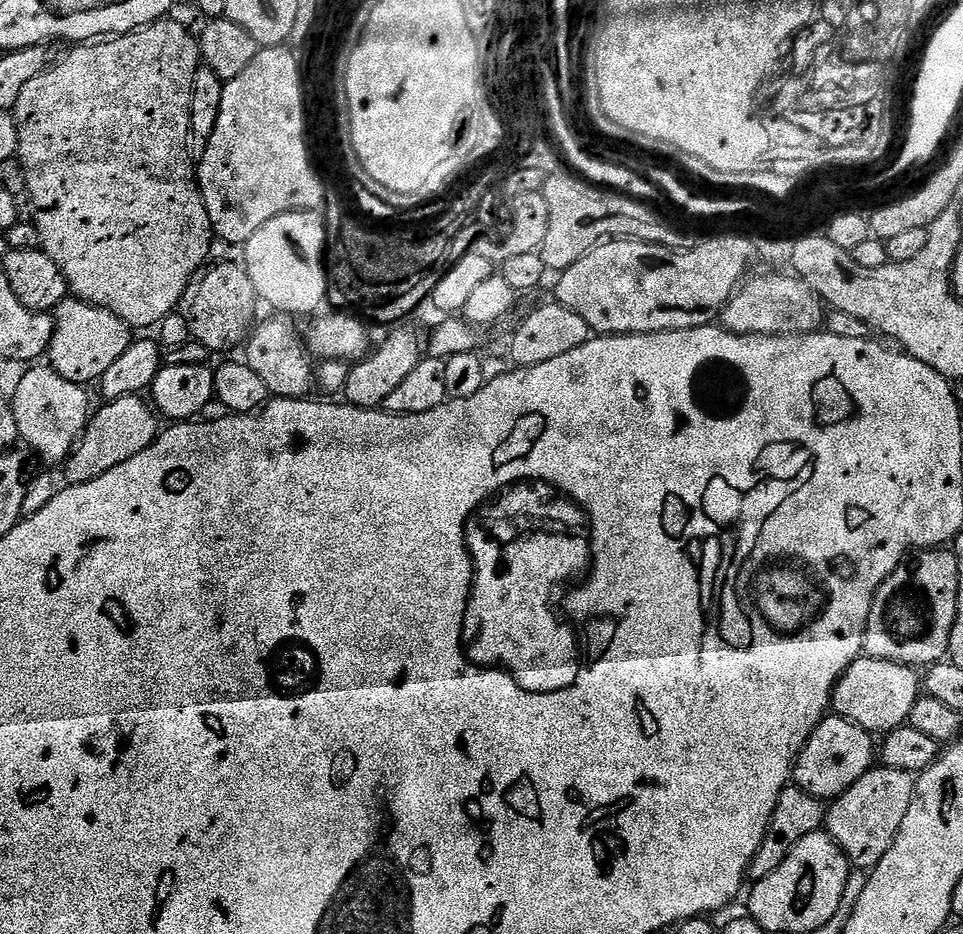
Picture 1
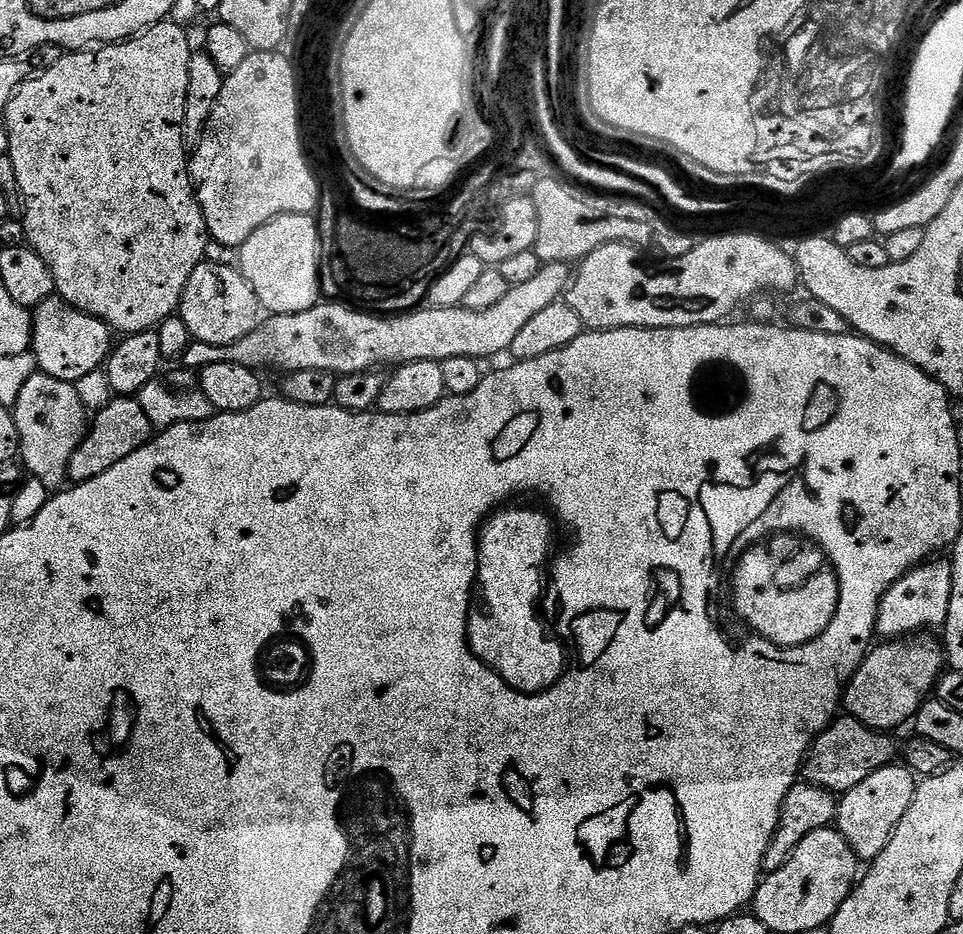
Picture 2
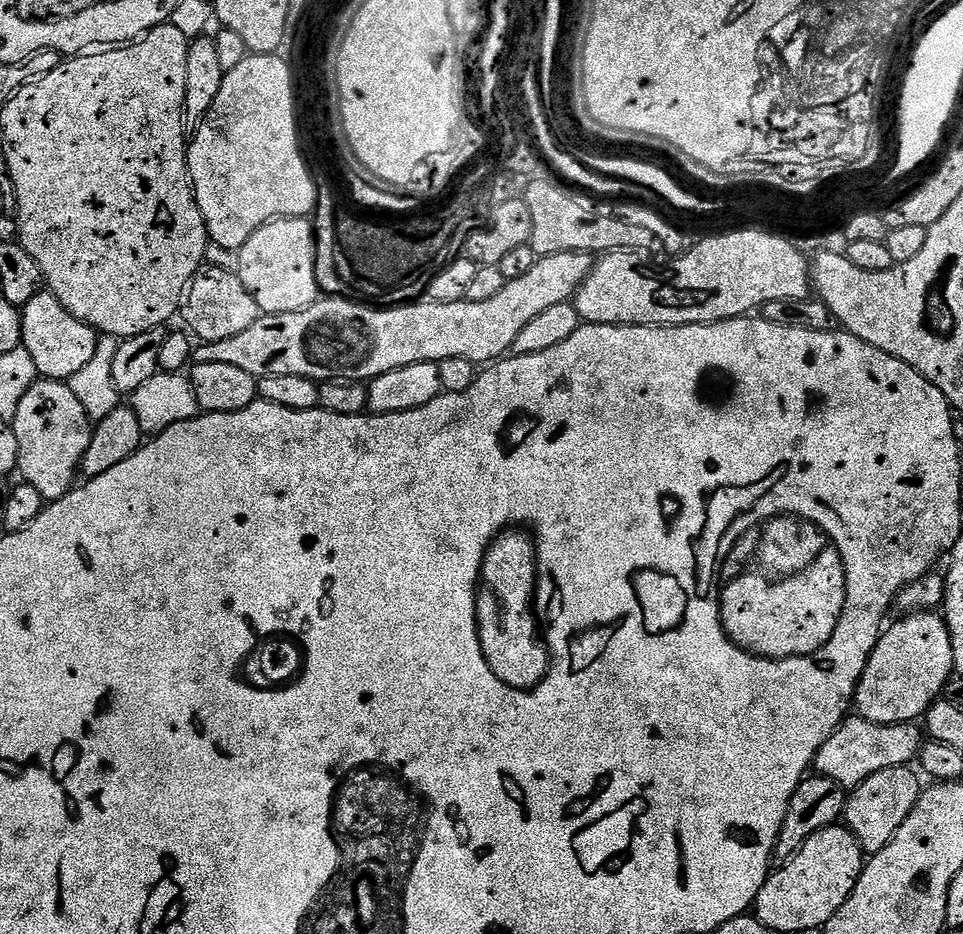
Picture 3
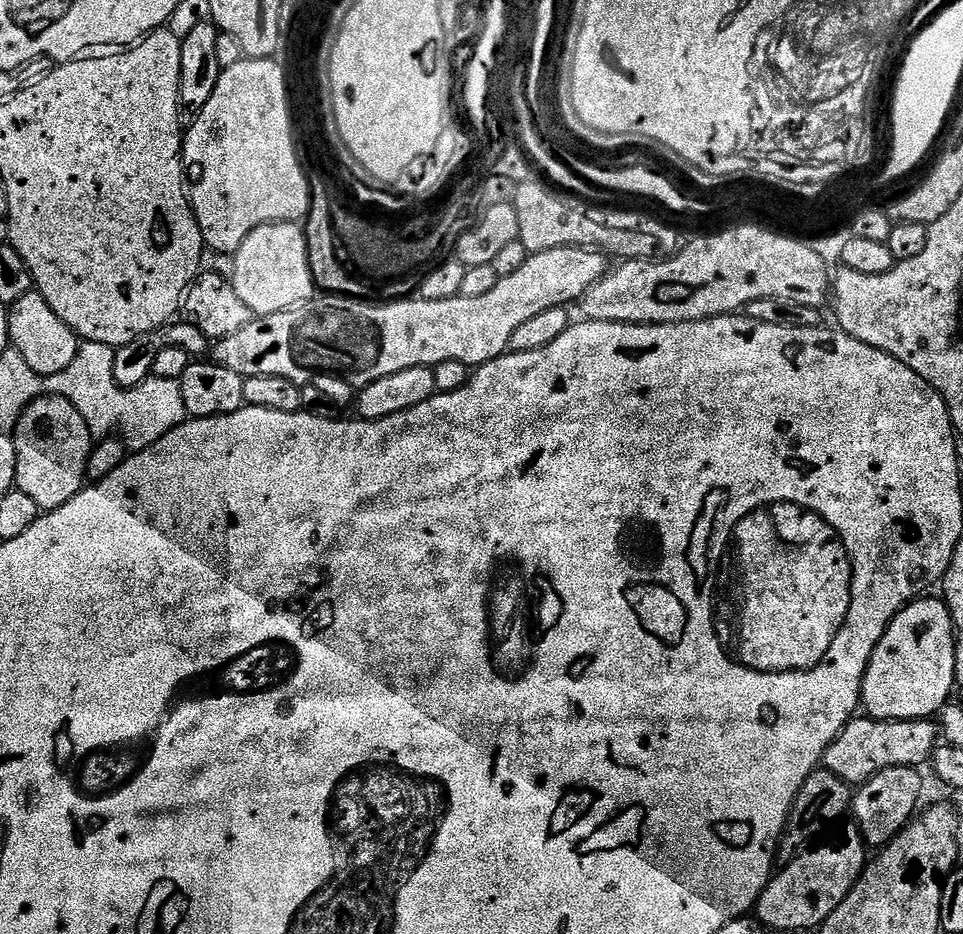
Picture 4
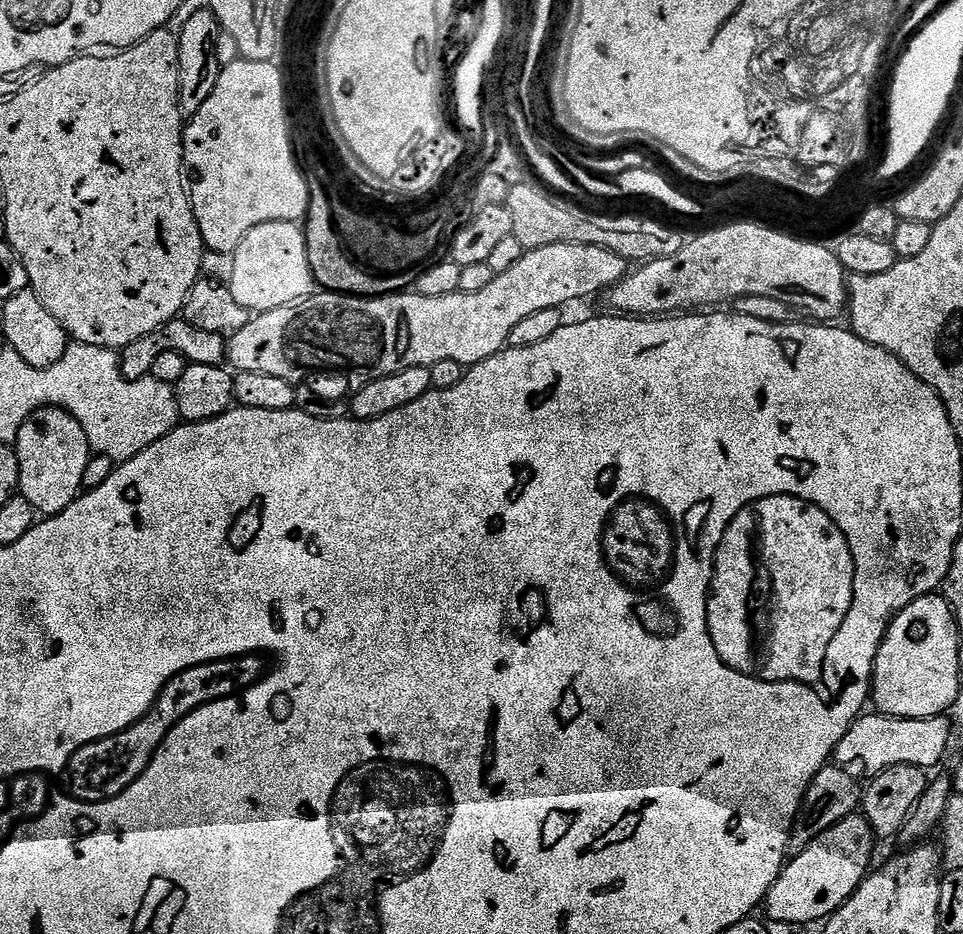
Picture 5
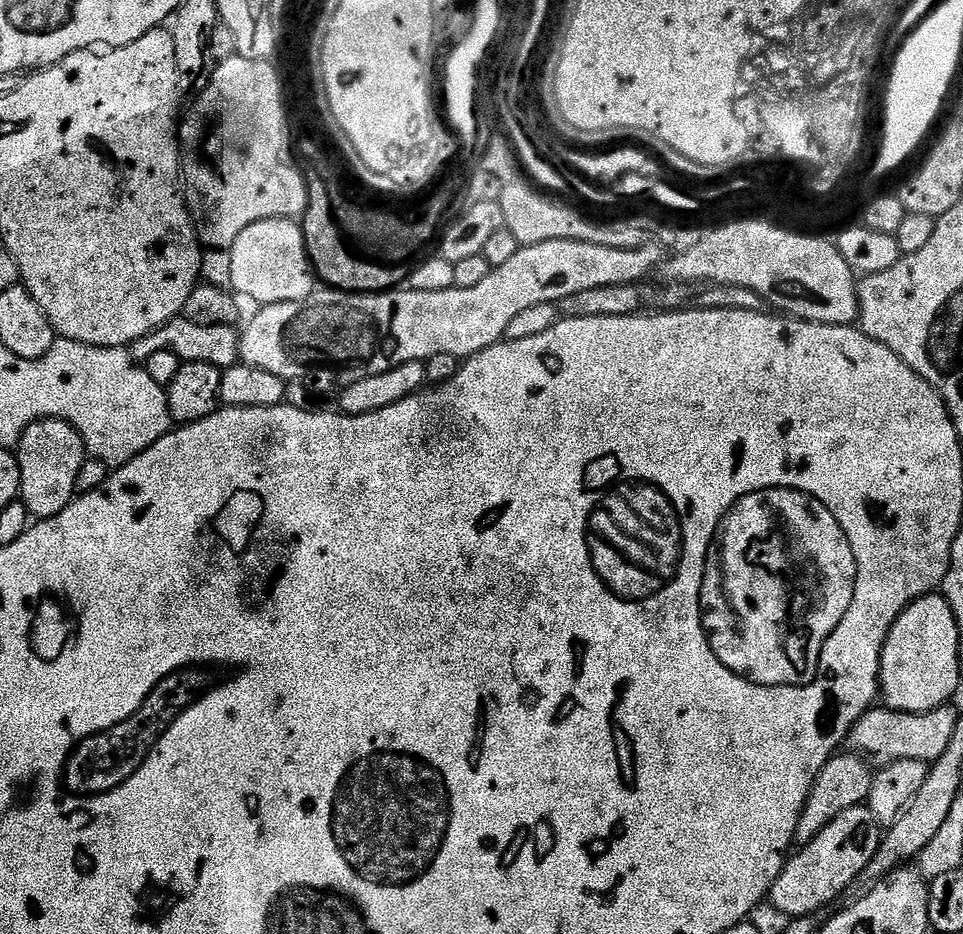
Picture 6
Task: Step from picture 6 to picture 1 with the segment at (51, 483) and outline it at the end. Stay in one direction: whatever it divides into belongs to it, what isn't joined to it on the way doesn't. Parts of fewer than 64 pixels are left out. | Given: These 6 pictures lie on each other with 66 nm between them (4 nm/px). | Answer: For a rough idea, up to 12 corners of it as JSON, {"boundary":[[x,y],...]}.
{"boundary":[[51,366],[11,393],[20,440],[62,462],[90,419],[88,396]]}

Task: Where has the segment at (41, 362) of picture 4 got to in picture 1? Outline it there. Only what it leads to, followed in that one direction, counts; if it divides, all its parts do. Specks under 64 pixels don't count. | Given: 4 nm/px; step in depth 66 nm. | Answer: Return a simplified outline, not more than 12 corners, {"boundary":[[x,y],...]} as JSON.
{"boundary":[[65,298],[46,360],[96,382],[133,339],[110,310]]}

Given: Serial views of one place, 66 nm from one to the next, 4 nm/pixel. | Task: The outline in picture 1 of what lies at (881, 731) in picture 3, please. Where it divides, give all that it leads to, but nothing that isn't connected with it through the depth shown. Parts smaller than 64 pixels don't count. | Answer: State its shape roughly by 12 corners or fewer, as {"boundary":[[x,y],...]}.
{"boundary":[[825,715],[801,744],[791,783],[835,800],[872,771],[873,733]]}

